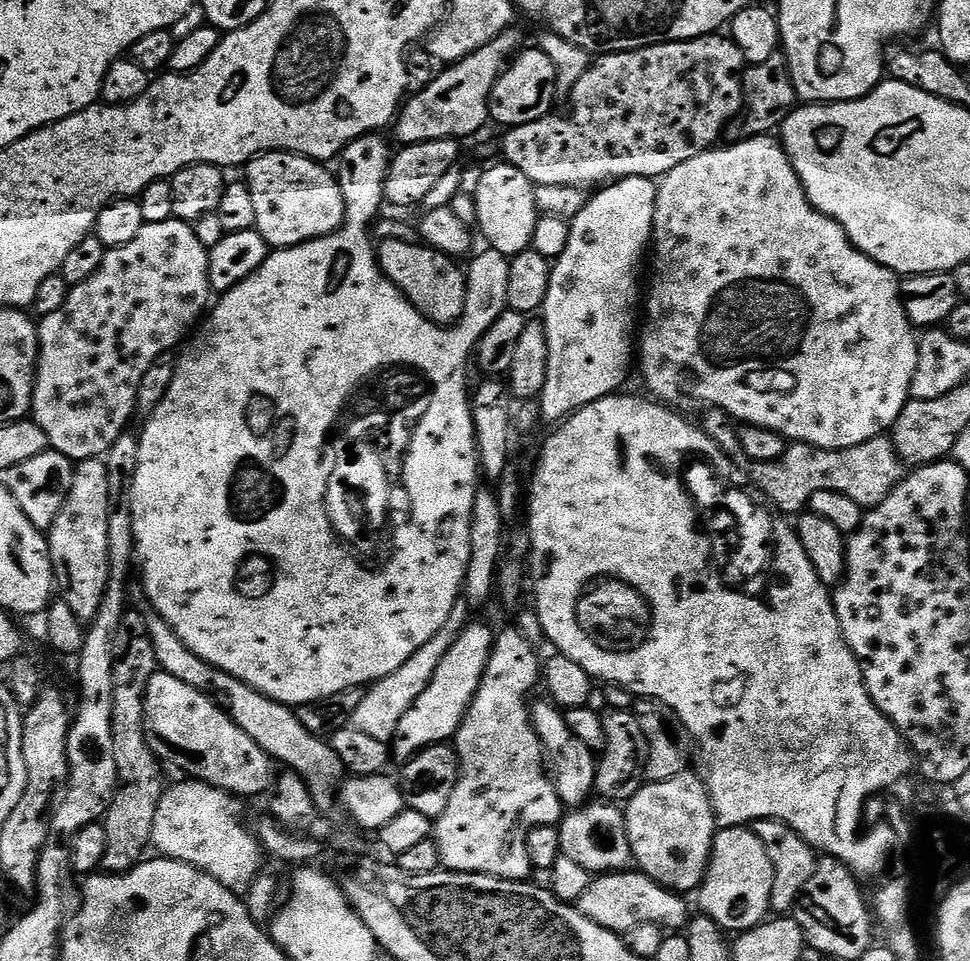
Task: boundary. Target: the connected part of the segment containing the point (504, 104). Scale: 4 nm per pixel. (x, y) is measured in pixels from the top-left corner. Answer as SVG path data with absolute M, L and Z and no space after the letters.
M539 47L526 48L512 57L488 99L489 117L495 123L497 120L504 124L505 129L517 128L526 122L534 122L549 115L553 111L552 103L558 97L558 74L554 62Z

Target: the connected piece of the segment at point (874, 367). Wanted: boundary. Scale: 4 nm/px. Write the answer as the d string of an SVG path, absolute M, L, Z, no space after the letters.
M775 135L755 136L749 140L737 140L729 143L729 148L713 146L708 151L690 158L690 162L682 162L682 166L674 166L664 176L659 177L656 190L656 205L654 206L654 226L652 227L652 243L650 245L650 264L652 260L652 281L646 284L646 303L642 308L642 327L638 332L638 372L644 375L644 380L648 383L648 388L653 397L660 402L672 402L668 400L680 400L685 396L688 400L693 400L696 404L704 404L708 408L721 408L726 410L733 421L741 425L753 424L762 426L766 430L774 430L779 436L784 437L789 442L799 442L802 444L812 444L815 448L829 448L830 450L842 450L850 446L858 446L862 442L870 442L870 438L885 435L902 414L912 395L912 383L914 382L914 370L918 370L918 332L913 324L908 320L908 315L904 309L904 303L900 300L900 280L896 273L890 271L886 266L871 260L866 254L858 251L850 242L846 230L834 218L822 214L814 205L808 201L806 190L786 154L783 144Z

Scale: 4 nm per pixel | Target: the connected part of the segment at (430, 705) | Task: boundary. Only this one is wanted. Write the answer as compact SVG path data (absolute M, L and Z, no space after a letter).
M470 622L460 631L454 646L446 650L446 658L442 658L442 662L438 664L430 686L422 690L418 702L414 702L414 706L406 710L402 722L398 722L398 730L390 744L395 759L397 756L400 762L407 762L422 749L451 741L455 737L482 682L482 674L492 653L493 639L493 629L476 622Z

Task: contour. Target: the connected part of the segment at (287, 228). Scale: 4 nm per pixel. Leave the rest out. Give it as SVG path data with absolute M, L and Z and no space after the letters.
M263 152L248 161L246 183L251 196L254 197L255 231L267 242L269 249L293 248L308 240L317 240L319 236L328 236L337 232L344 223L344 195L340 181L327 172L323 163L308 156L297 156L295 152Z

